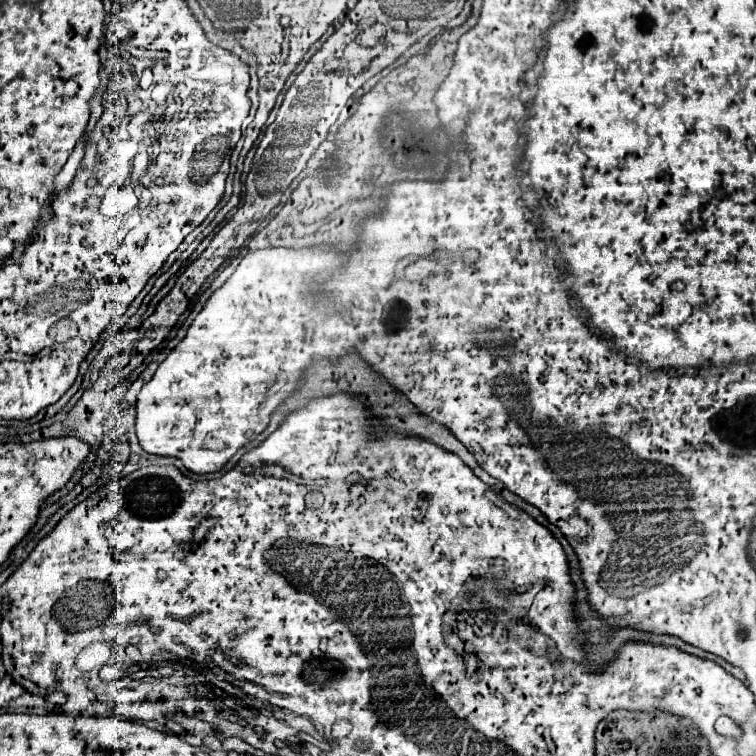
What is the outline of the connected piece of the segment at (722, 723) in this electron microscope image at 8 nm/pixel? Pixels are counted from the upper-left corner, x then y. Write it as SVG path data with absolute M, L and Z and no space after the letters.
M721 716L717 722L715 722L715 730L721 734L721 736L731 736L731 738L737 738L741 732L739 728L735 726L735 722L727 716Z

